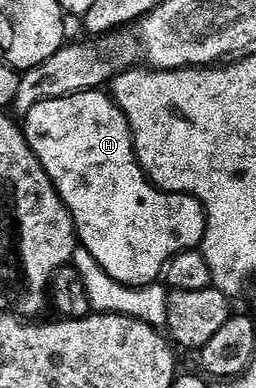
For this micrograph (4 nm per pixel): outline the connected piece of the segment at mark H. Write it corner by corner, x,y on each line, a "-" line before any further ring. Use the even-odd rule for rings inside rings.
90,89
87,93
73,93
67,97
57,97
56,99
48,99
44,103
36,103
36,107
32,107
24,114
24,132
36,159
40,159
44,171
48,171
48,179
52,179
60,199
68,207
72,219
78,227
78,240
81,248
87,249
92,255
92,259
96,259
96,263
100,263
100,267
104,267
104,271
108,271
108,275
112,275
112,279
116,279
122,285
135,287
155,284
163,276
166,264
173,257
201,246
206,234
205,209
195,197
190,197
187,193
166,193
151,183
146,172
140,167
137,155
134,154
134,132
130,130
130,124
124,111
116,104
109,92

